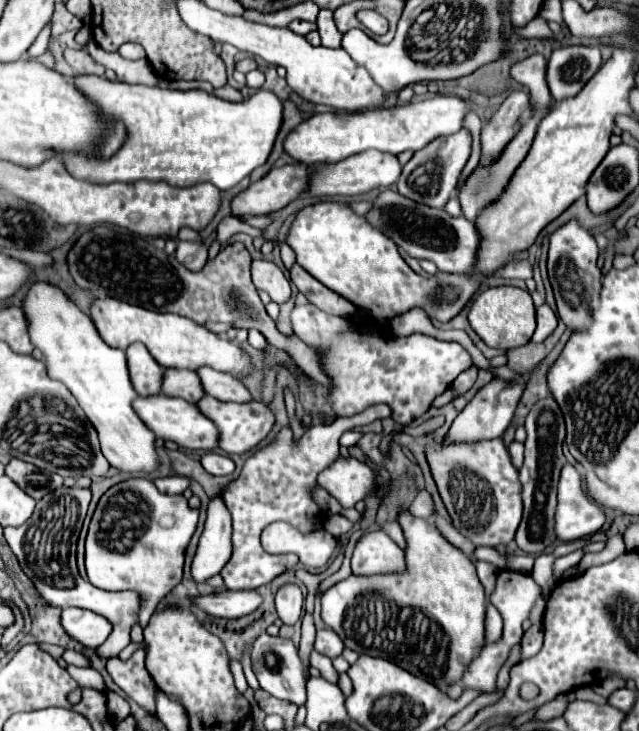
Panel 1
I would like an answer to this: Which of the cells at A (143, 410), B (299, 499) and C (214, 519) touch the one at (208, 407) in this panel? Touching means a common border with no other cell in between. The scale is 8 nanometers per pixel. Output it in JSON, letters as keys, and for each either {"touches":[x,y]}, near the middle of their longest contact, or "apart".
{"A":{"touches":[212,422]},"B":{"touches":[261,444]},"C":"apart"}

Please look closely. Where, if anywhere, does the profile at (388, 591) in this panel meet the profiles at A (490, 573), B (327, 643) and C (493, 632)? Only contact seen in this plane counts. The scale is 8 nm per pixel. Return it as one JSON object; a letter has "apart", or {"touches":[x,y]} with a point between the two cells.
{"A":{"touches":[478,579]},"B":{"touches":[337,634]},"C":{"touches":[484,622]}}

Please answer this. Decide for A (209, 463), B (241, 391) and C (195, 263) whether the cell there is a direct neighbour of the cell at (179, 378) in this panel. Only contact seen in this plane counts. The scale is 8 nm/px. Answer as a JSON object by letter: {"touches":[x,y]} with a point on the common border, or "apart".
{"A":"apart","B":{"touches":[201,383]},"C":"apart"}

